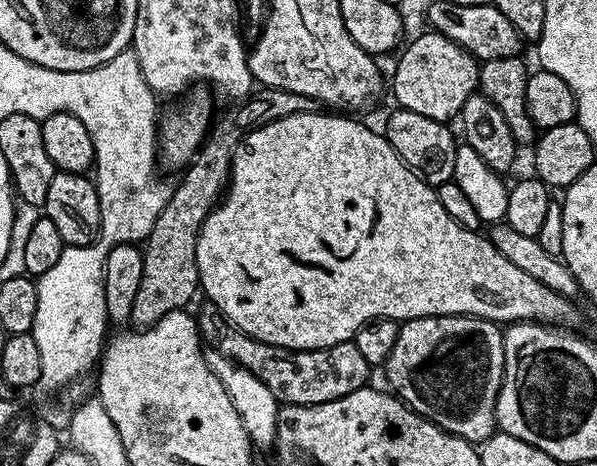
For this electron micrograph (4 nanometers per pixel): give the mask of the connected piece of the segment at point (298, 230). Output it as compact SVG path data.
M321 111L292 114L247 132L234 152L234 161L230 163L229 185L200 230L196 242L198 283L201 291L206 291L205 299L216 305L234 327L265 344L295 350L331 348L345 340L353 340L360 326L369 320L405 322L425 316L479 316L493 320L499 326L532 320L535 324L553 324L567 330L579 327L578 308L574 300L564 298L564 294L556 294L556 290L548 290L544 282L536 282L536 278L531 278L525 270L508 262L508 258L504 258L504 254L500 254L500 250L496 250L496 246L492 246L481 231L460 226L460 222L456 222L456 218L452 218L452 214L440 206L437 191L401 160L381 131L373 132L368 125L349 120L346 114L325 116Z

